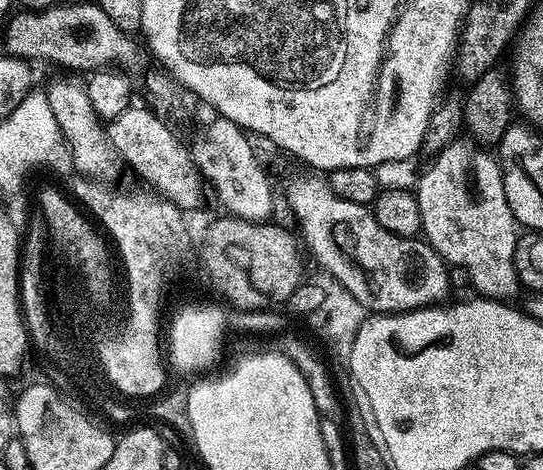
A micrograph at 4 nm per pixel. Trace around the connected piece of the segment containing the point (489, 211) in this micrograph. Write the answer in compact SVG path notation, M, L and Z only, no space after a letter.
M456 140L434 155L431 167L419 180L417 197L421 208L422 237L437 251L448 267L463 266L469 281L475 285L474 293L496 300L515 300L521 294L519 277L515 271L515 240L517 223L505 196L503 170L498 161L485 154L472 141Z

